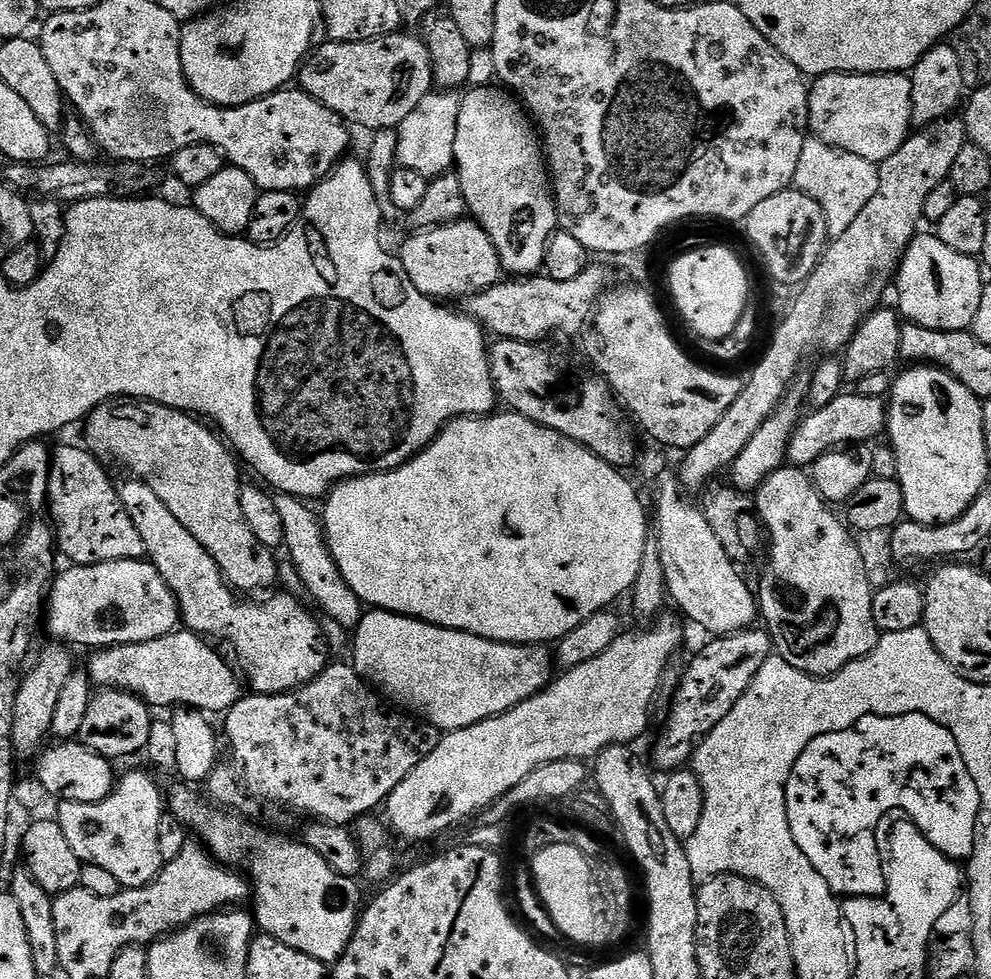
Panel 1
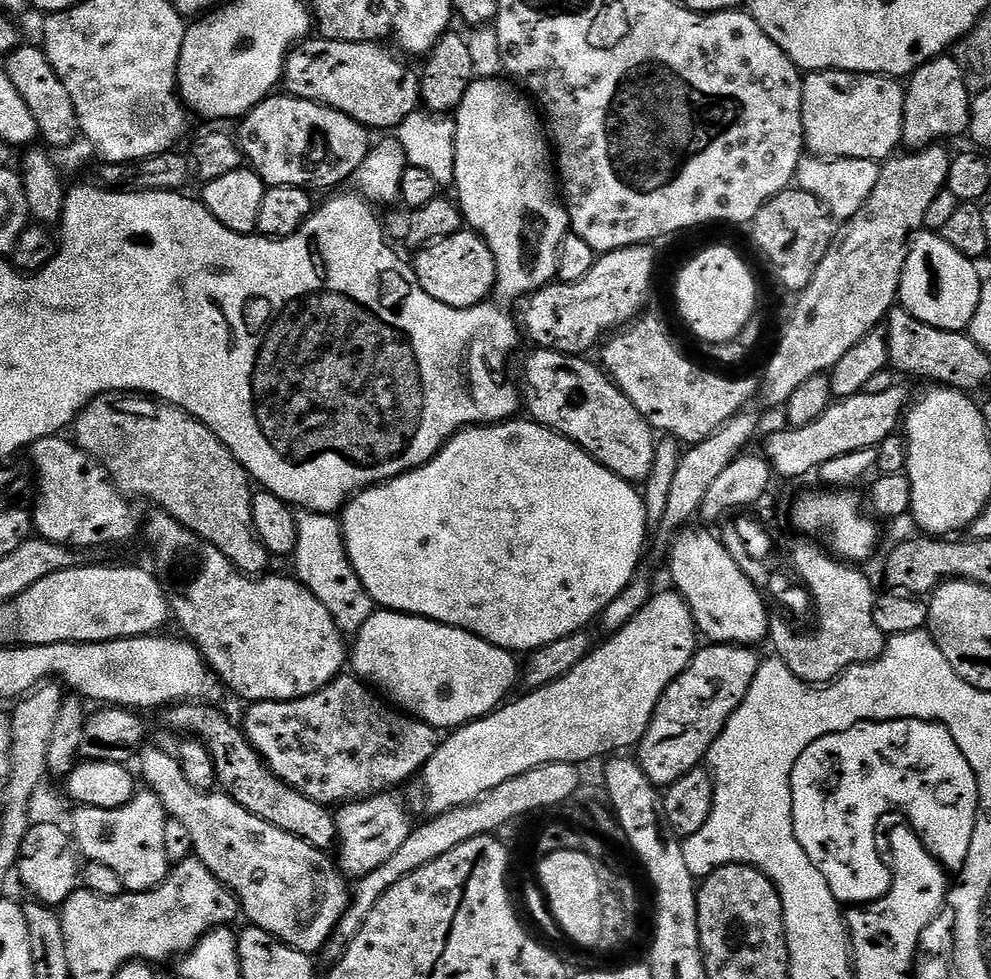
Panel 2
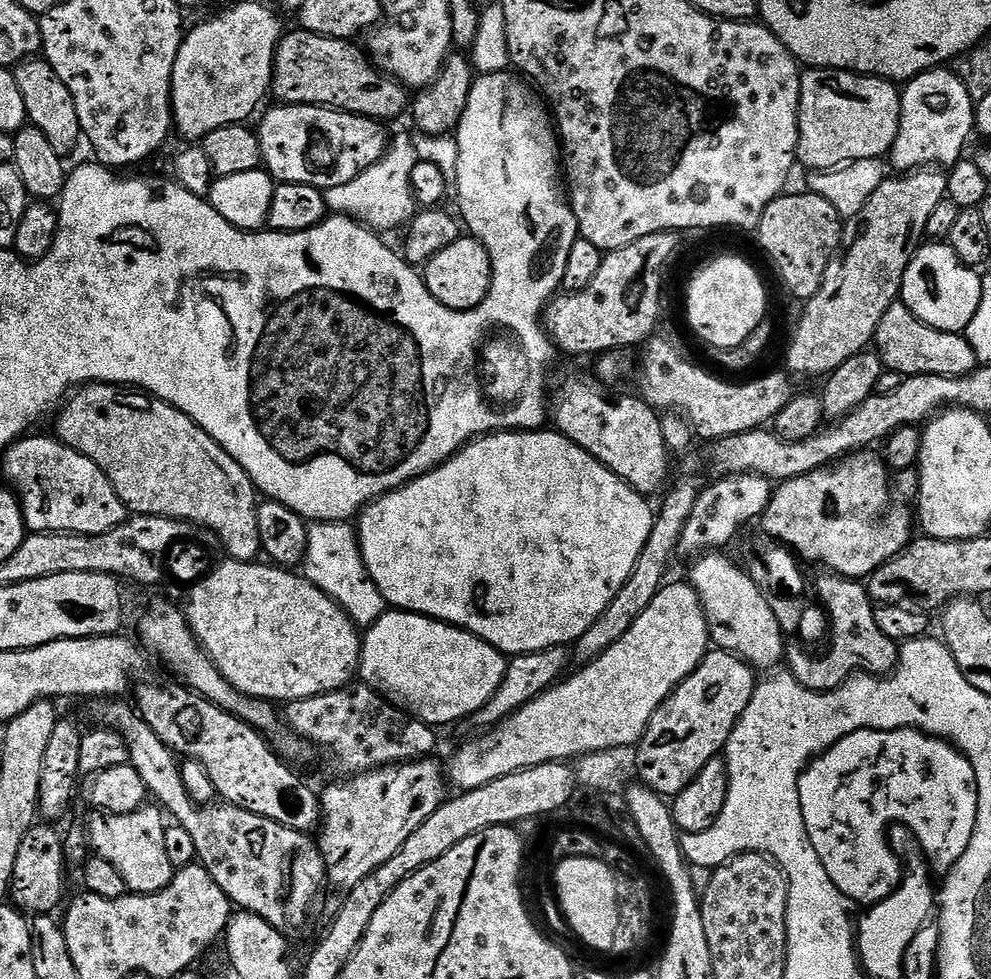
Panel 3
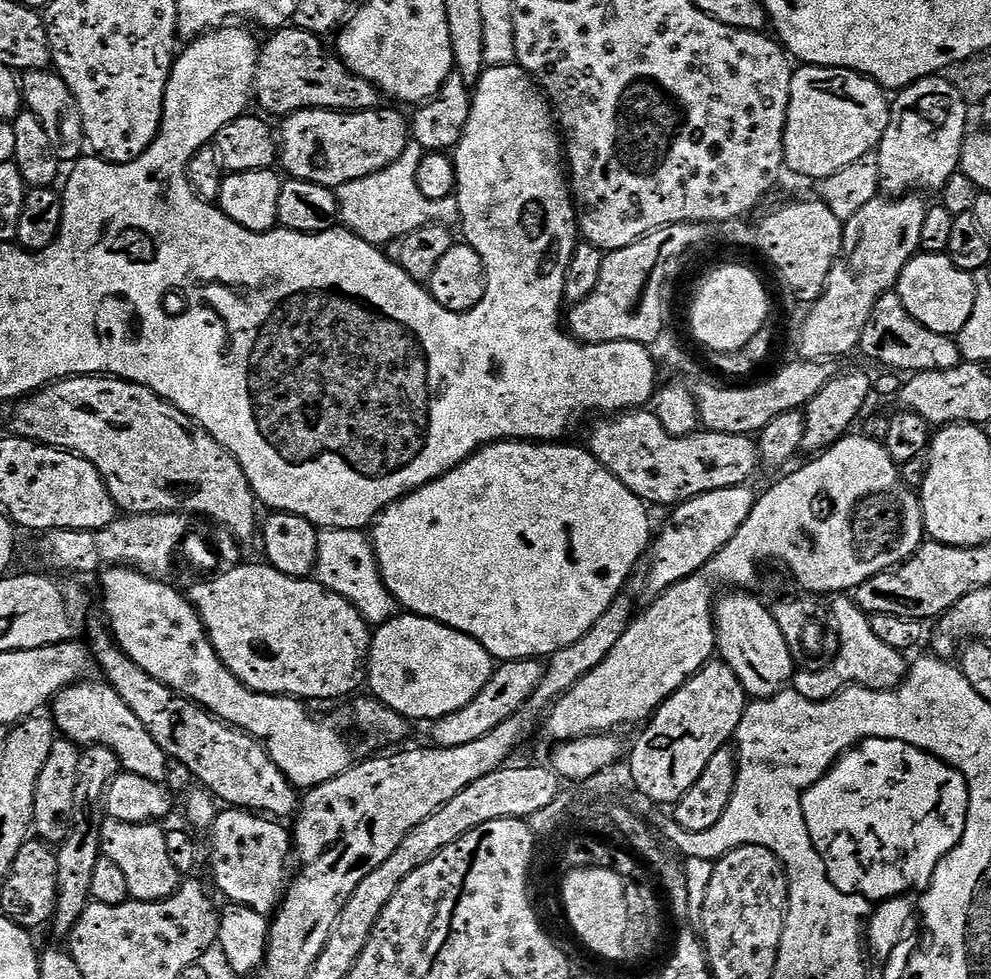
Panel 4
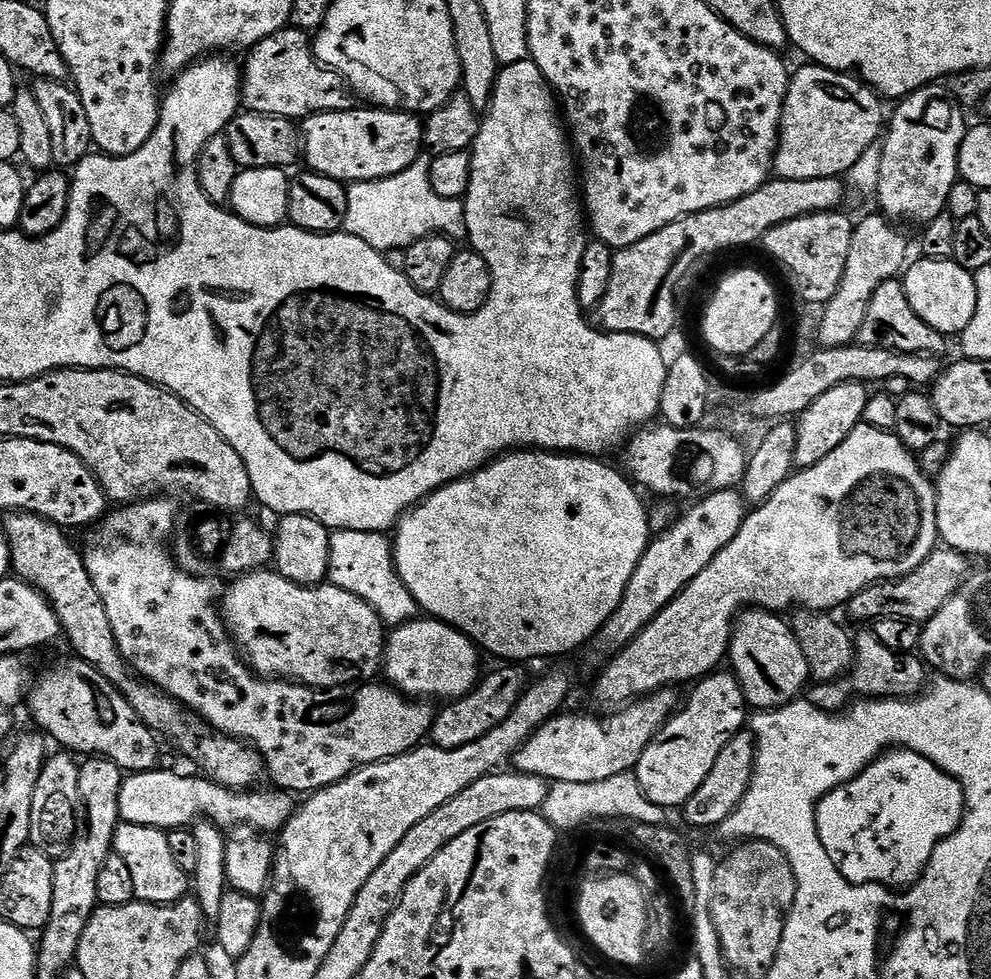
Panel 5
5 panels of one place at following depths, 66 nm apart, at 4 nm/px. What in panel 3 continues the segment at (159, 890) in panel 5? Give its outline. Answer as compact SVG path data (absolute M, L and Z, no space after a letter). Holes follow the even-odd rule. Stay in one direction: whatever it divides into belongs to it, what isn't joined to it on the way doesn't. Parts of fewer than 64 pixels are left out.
M145 806L130 814L100 812L86 827L91 851L118 869L129 893L145 896L170 886L174 869L166 855L166 820L159 807Z

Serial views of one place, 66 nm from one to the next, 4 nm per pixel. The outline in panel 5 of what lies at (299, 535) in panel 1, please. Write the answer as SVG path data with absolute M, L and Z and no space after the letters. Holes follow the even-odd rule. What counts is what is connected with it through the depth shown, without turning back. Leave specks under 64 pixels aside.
M336 530L330 538L330 566L327 583L338 586L350 594L358 594L380 615L380 621L389 629L417 619L416 600L406 590L392 557L393 541L383 532L362 530Z

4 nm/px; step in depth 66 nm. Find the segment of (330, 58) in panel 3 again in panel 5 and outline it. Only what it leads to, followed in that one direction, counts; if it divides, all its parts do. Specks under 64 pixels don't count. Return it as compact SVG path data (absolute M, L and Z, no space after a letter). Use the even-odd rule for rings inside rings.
M286 27L262 38L247 53L248 61L242 64L242 83L240 85L240 102L245 112L257 112L263 116L277 116L293 122L303 121L320 112L344 112L353 107L354 96L348 84L332 68L326 68L316 58L313 41L309 33L301 28Z

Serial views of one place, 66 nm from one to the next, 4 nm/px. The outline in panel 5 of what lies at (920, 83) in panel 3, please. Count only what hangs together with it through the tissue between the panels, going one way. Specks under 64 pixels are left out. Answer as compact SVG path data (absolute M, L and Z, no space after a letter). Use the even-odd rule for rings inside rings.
M939 83L928 84L924 88L914 90L899 101L896 113L891 113L886 124L886 135L883 137L882 166L879 171L878 186L875 199L880 199L879 211L893 222L900 220L913 220L917 226L929 224L938 218L940 212L945 211L958 177L959 150L966 133L964 126L965 109L961 108L952 98L947 87Z

